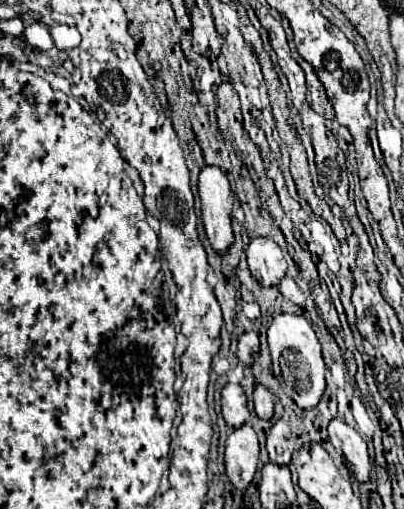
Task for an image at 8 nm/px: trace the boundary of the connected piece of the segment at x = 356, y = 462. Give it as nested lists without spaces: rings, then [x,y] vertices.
[[[333,418],[329,422],[329,440],[331,444],[339,444],[345,462],[349,464],[349,472],[359,480],[359,482],[367,482],[369,480],[369,470],[371,470],[371,462],[369,462],[369,452],[367,452],[367,444],[363,442],[363,438],[357,434],[355,428],[351,428],[347,422]]]

